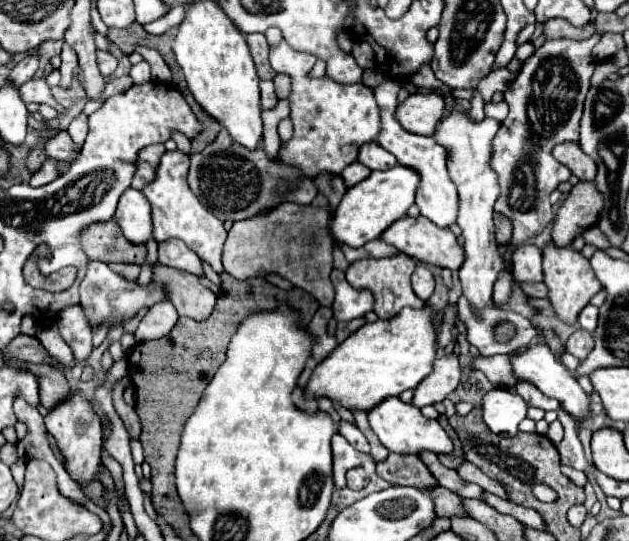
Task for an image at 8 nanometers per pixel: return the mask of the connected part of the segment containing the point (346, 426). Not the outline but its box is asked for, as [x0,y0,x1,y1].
[338,419,370,453]

